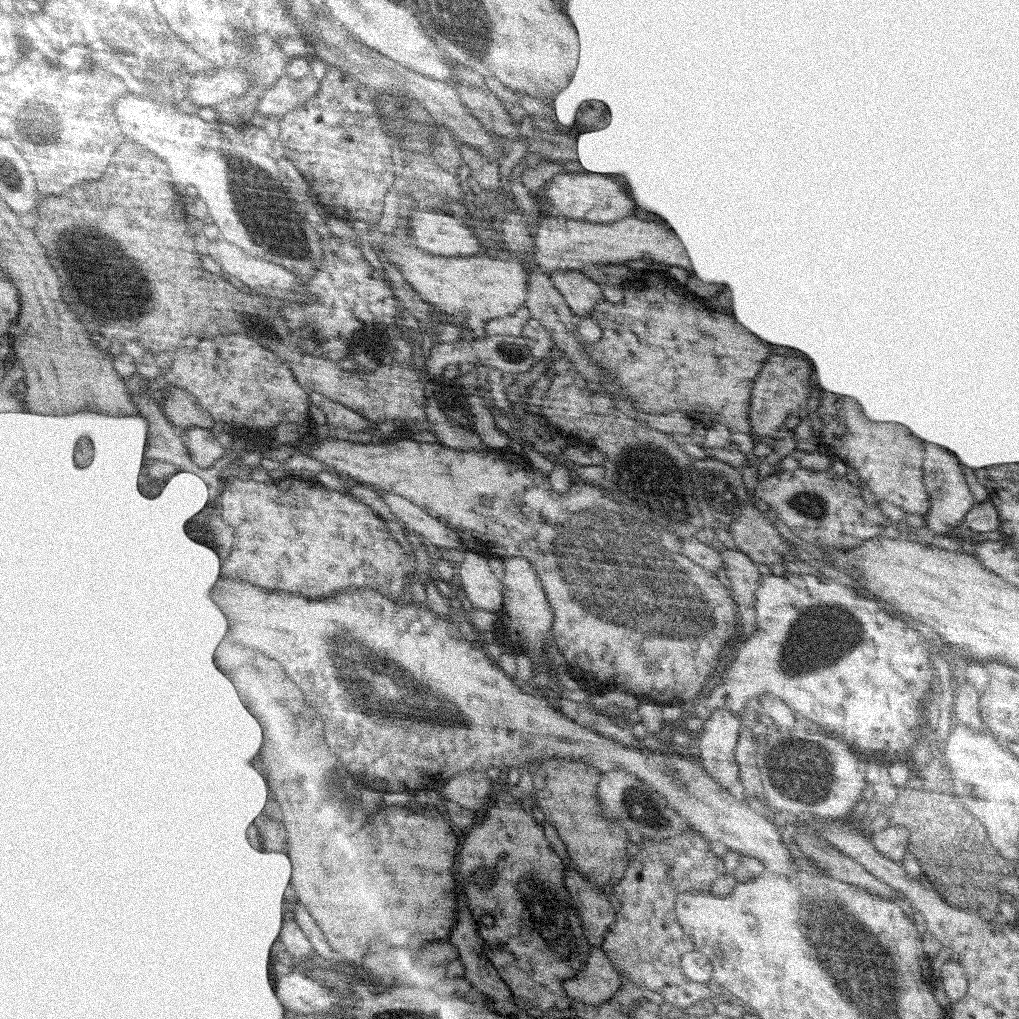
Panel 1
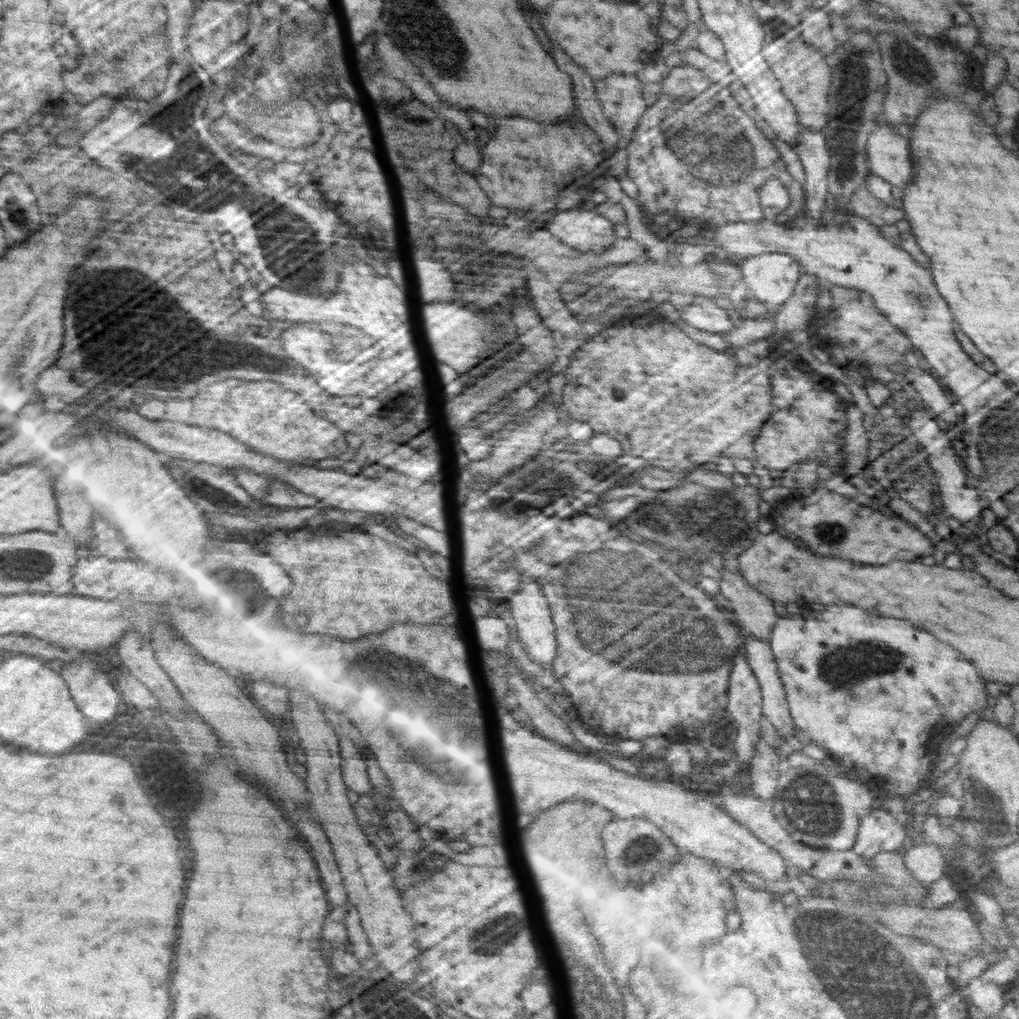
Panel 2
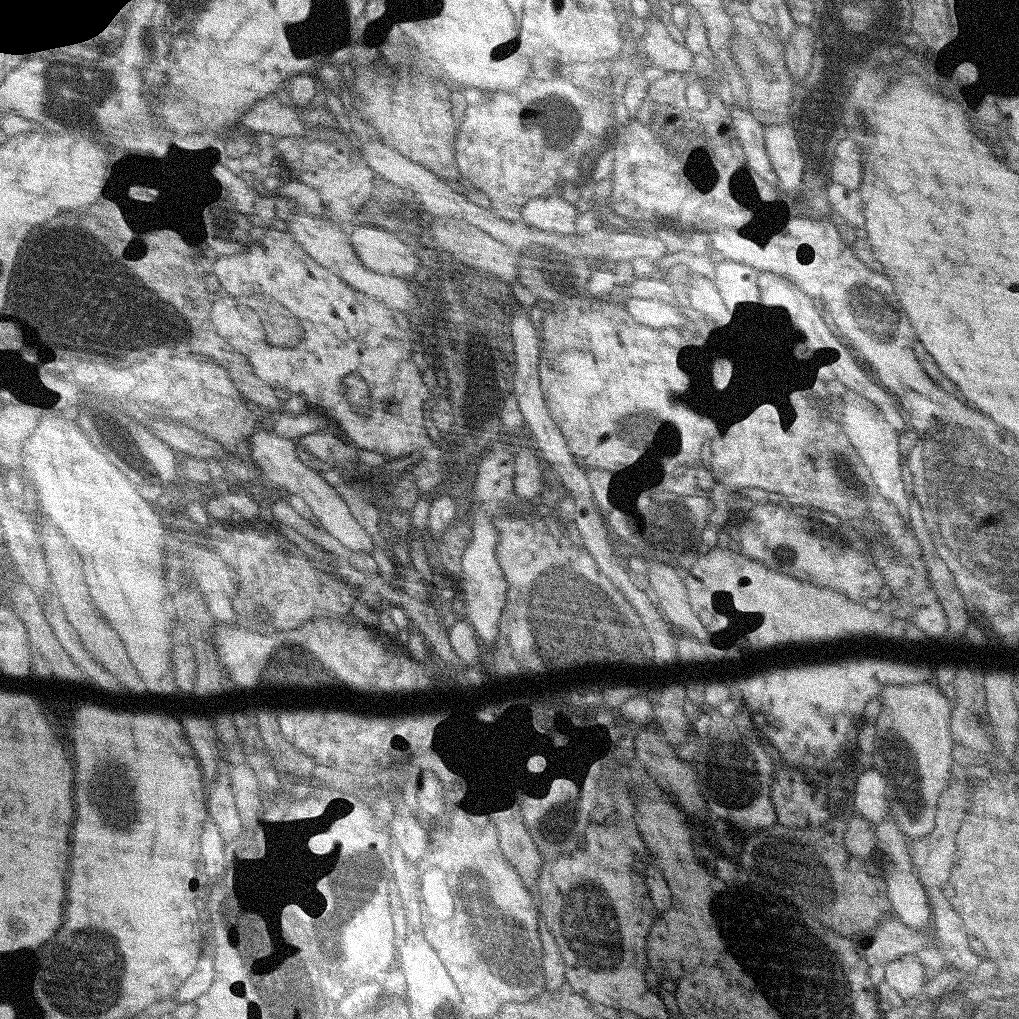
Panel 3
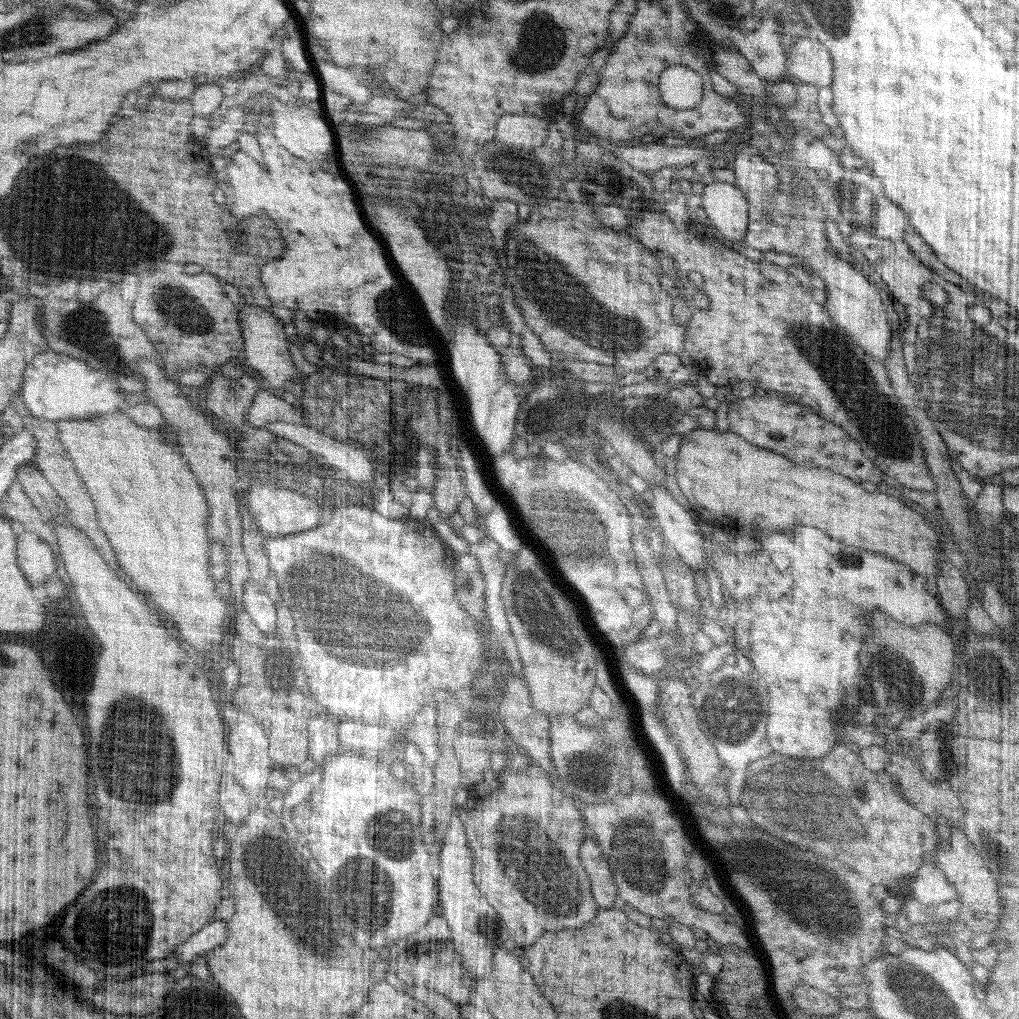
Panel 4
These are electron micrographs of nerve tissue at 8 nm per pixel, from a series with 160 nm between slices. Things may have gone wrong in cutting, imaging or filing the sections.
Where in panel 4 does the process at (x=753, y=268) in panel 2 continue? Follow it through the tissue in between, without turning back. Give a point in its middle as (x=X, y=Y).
(x=726, y=207)

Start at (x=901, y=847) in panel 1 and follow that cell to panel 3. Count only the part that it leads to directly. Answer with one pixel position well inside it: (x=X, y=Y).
(x=860, y=837)

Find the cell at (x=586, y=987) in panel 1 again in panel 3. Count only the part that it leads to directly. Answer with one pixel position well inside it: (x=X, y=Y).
(x=556, y=970)

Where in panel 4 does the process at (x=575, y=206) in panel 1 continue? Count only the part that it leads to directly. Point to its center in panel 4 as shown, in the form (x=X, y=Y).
(x=520, y=131)

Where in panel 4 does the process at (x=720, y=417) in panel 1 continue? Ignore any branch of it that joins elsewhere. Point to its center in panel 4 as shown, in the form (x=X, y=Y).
(x=593, y=294)

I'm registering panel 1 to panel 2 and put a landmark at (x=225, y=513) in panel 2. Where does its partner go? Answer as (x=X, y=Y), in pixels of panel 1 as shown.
(x=189, y=464)

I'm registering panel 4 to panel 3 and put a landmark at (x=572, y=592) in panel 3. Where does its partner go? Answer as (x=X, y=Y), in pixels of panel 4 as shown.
(x=559, y=490)

